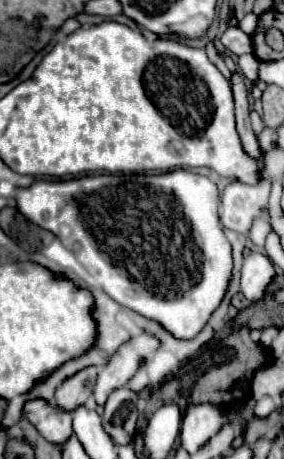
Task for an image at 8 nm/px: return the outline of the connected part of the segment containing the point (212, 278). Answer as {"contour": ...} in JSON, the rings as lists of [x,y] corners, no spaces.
{"contour":[[[176,169],[176,171],[168,171],[168,173],[160,173],[160,175],[106,175],[104,173],[104,175],[86,175],[86,177],[70,179],[70,181],[42,181],[42,179],[38,179],[30,187],[18,189],[16,205],[32,223],[40,225],[42,229],[52,231],[64,243],[64,247],[70,249],[76,255],[76,259],[80,261],[80,265],[104,289],[104,293],[108,293],[120,305],[140,313],[142,317],[158,321],[176,339],[194,339],[204,329],[204,325],[208,323],[208,319],[220,307],[224,295],[228,293],[230,279],[232,279],[232,245],[226,239],[224,229],[220,225],[218,187],[210,177],[196,175],[196,173],[186,171],[186,169]]]}

